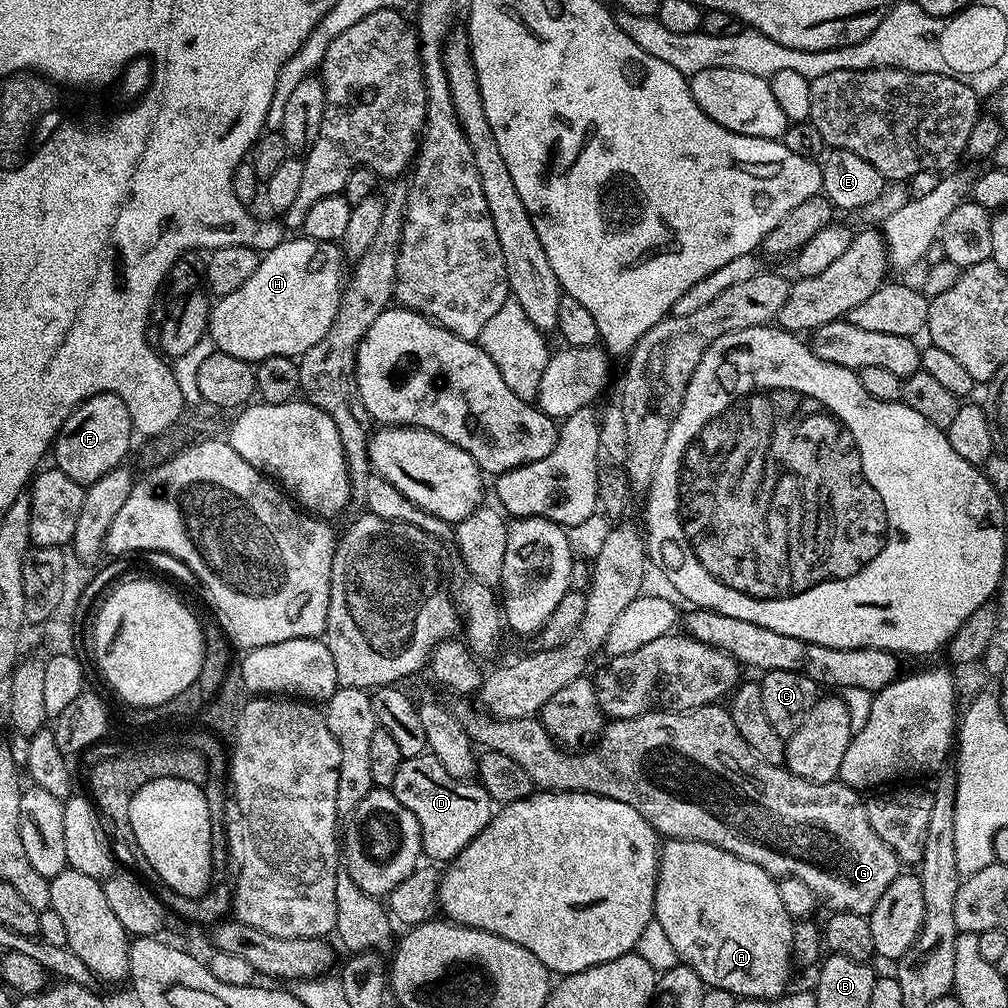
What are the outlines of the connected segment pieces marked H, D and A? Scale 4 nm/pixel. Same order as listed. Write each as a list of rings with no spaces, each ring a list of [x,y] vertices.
[[[297,234],[293,240],[292,237],[286,238],[281,244],[274,246],[274,250],[261,255],[258,270],[254,270],[254,274],[240,289],[234,290],[234,294],[226,294],[219,297],[212,304],[212,317],[208,320],[208,335],[212,337],[219,351],[249,362],[259,362],[266,358],[274,358],[275,356],[291,356],[293,358],[303,356],[306,350],[310,350],[310,346],[315,346],[318,342],[322,342],[322,338],[326,338],[326,330],[330,330],[330,322],[334,322],[334,314],[338,314],[338,310],[340,309],[340,295],[346,283],[346,264],[344,268],[344,263],[346,263],[346,257],[339,243],[312,240],[303,234]]]
[[[431,754],[403,760],[390,790],[418,818],[420,846],[427,859],[450,862],[482,834],[494,815],[494,801],[483,784],[454,778]]]
[[[665,839],[660,849],[660,863],[656,865],[656,911],[654,920],[655,923],[662,926],[662,930],[666,930],[667,936],[670,937],[670,943],[674,945],[674,950],[680,956],[681,961],[689,964],[704,979],[708,988],[726,990],[737,998],[745,1000],[777,1000],[789,991],[790,985],[788,983],[792,980],[792,968],[794,969],[794,953],[792,951],[794,934],[796,933],[794,919],[790,913],[786,912],[786,908],[782,904],[777,877],[772,876],[766,870],[762,870],[762,866],[758,866],[754,862],[746,862],[742,858],[738,858],[718,846],[710,846],[706,842]]]

